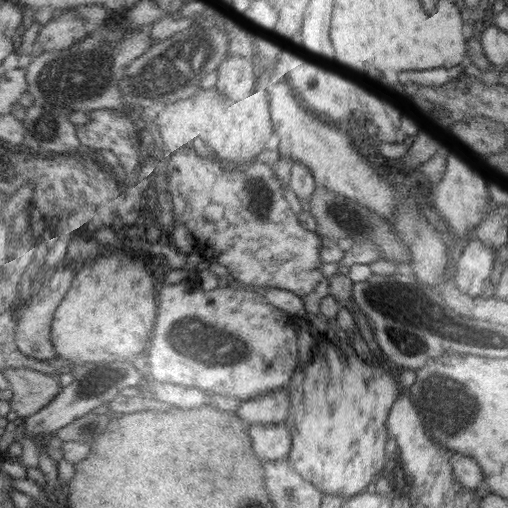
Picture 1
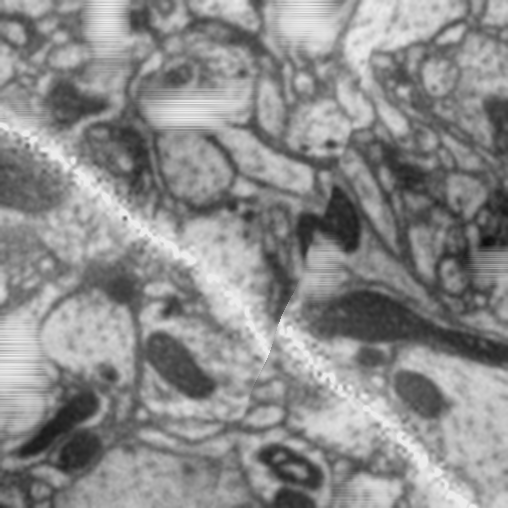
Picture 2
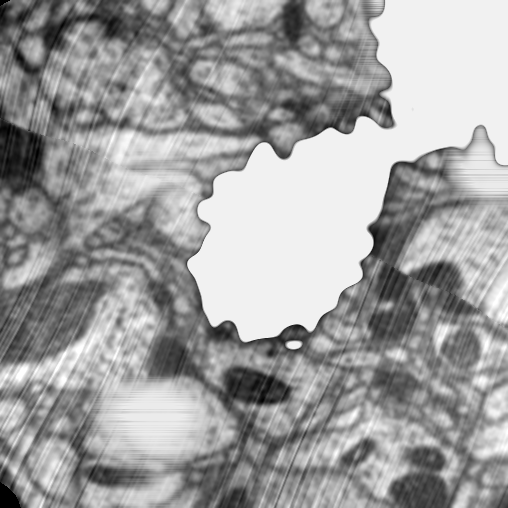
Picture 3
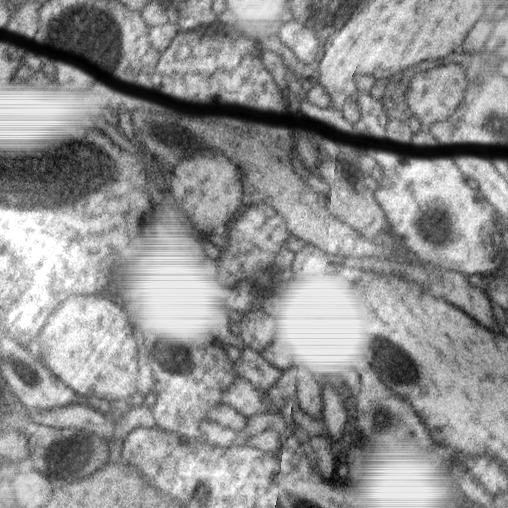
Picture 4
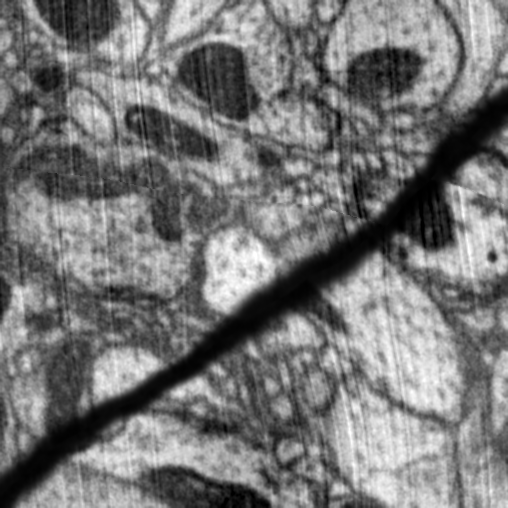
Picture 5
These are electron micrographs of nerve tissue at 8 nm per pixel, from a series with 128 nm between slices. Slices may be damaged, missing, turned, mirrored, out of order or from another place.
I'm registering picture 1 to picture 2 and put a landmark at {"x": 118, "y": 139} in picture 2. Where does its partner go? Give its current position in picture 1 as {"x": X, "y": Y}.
{"x": 112, "y": 125}

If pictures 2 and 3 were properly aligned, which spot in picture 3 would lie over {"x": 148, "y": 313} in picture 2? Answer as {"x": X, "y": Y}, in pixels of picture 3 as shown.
{"x": 208, "y": 360}

